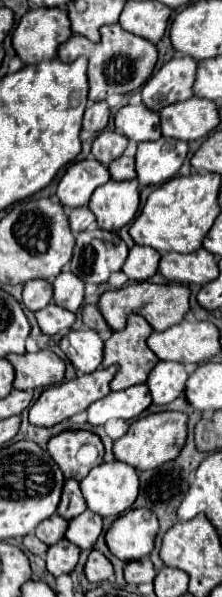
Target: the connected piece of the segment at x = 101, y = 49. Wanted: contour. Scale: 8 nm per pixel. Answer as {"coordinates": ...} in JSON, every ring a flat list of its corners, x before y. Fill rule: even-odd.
{"coordinates":[[120,25,102,27,100,35,102,35,100,43,92,43,82,35,72,35,66,43,58,47,60,61,72,61,76,59,76,55,88,57,88,85,90,85,88,99,90,103,104,101,112,93,126,95,126,93,140,89,152,75,154,65,158,61,158,51,150,41,124,31]]}

